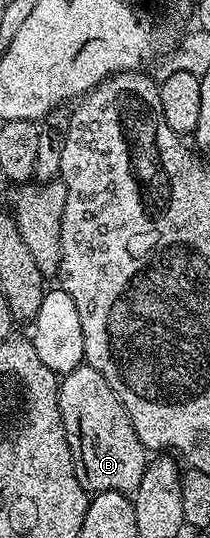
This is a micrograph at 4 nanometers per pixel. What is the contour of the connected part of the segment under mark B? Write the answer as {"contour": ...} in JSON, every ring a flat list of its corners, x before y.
{"contour":[[77,365,71,373,61,378,58,409,62,412,67,434,76,438,76,461,87,490,94,493,116,491,133,494,140,487,140,479,144,479,148,451,140,443,128,419,128,411,124,411,116,391,108,387,104,375,100,375,100,371,91,365]]}

